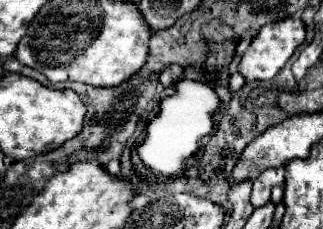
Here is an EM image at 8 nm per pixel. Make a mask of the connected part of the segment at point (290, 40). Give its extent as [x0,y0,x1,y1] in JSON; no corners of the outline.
[240,17,306,81]

